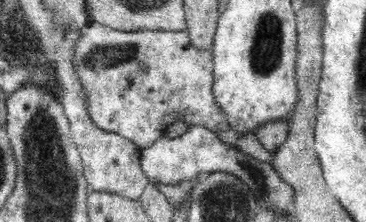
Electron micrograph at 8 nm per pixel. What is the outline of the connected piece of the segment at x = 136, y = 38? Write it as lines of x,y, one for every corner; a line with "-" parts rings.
90,21
79,33
73,50
74,68
87,94
87,110
98,128
131,140
139,149
154,144
163,135
166,126
178,120
186,122
188,126
200,124
213,131
230,129
226,115
213,95
212,51
200,50
191,44
187,30
122,32

